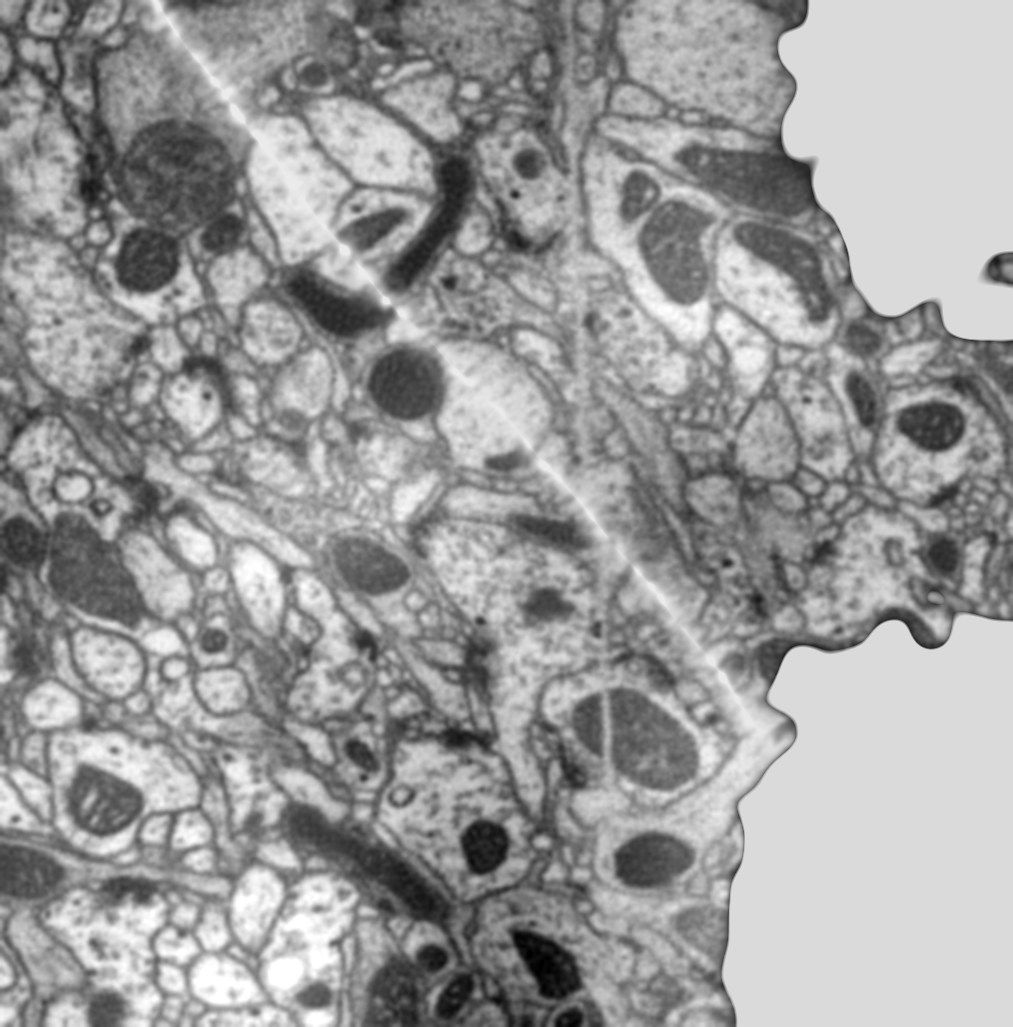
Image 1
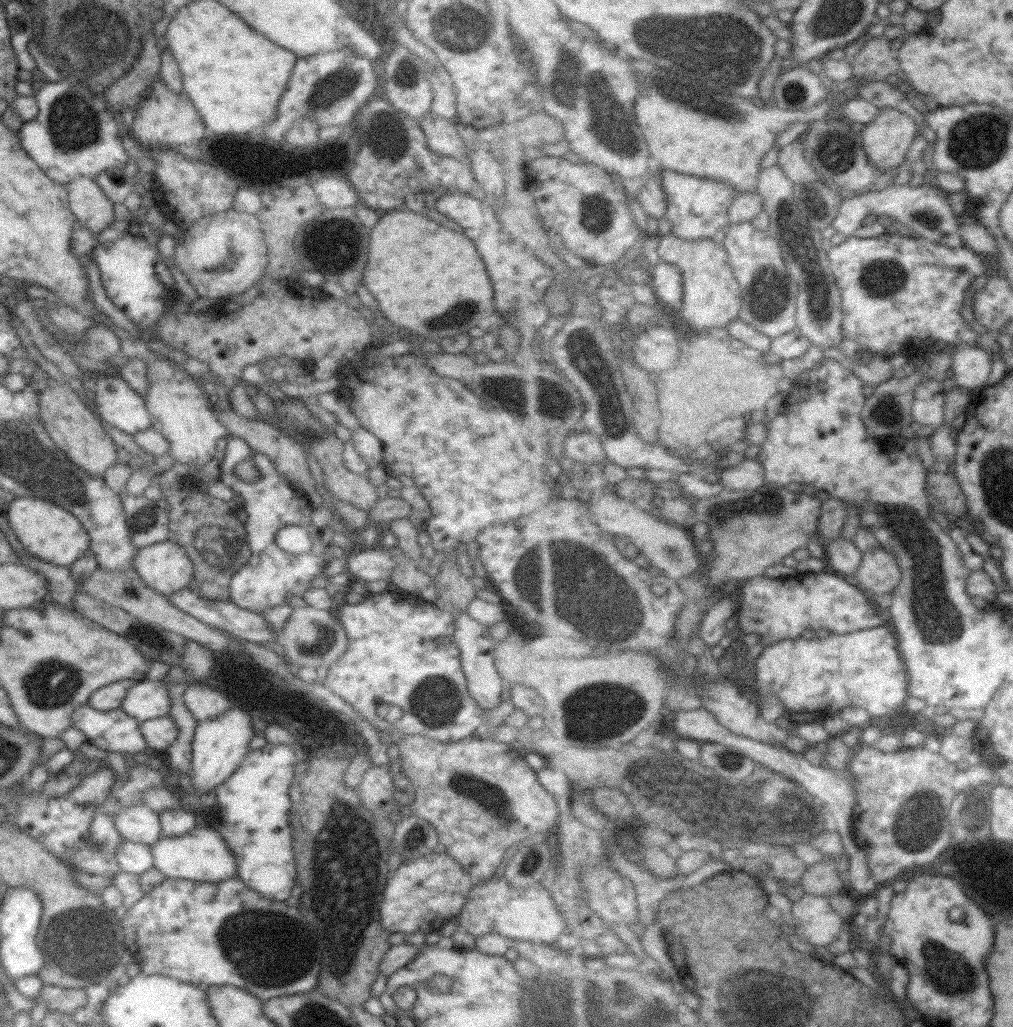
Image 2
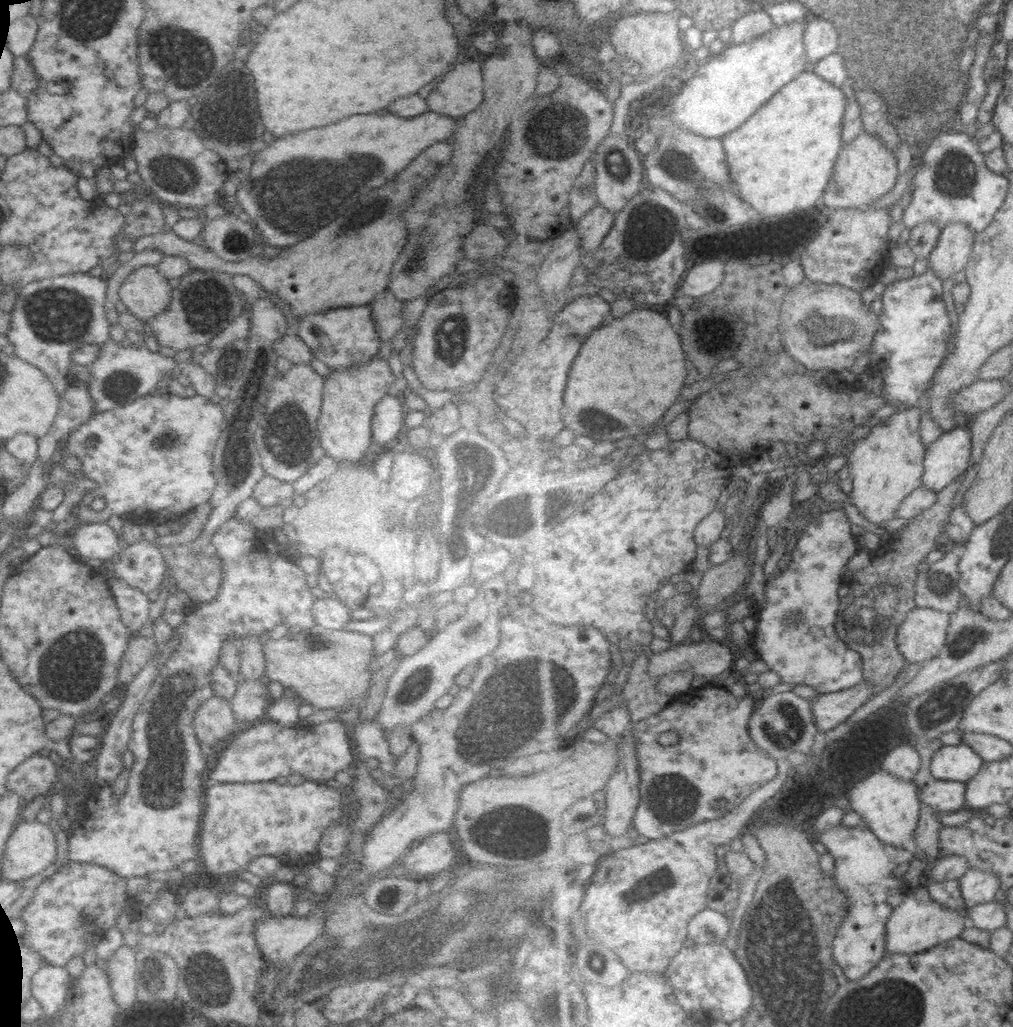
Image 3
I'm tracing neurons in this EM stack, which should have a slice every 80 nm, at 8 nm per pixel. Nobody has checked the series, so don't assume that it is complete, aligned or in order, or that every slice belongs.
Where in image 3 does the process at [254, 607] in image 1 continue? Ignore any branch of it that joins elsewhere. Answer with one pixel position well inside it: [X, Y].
[888, 466]

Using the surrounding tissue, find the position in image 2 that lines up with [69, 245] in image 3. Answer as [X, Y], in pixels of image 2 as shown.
[961, 72]

